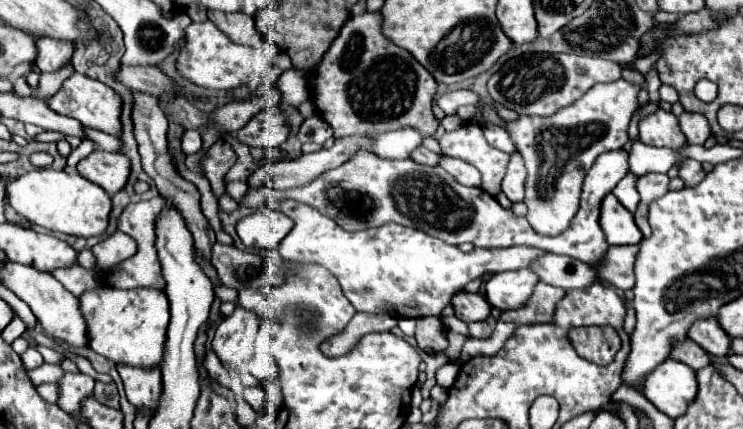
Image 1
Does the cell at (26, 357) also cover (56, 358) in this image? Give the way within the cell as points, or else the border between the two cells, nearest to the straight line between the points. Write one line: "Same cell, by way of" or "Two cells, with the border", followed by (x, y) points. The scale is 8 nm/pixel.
Two cells, with the border (34, 345), (36, 350), (38, 350), (38, 352), (40, 352), (43, 356), (45, 364)

